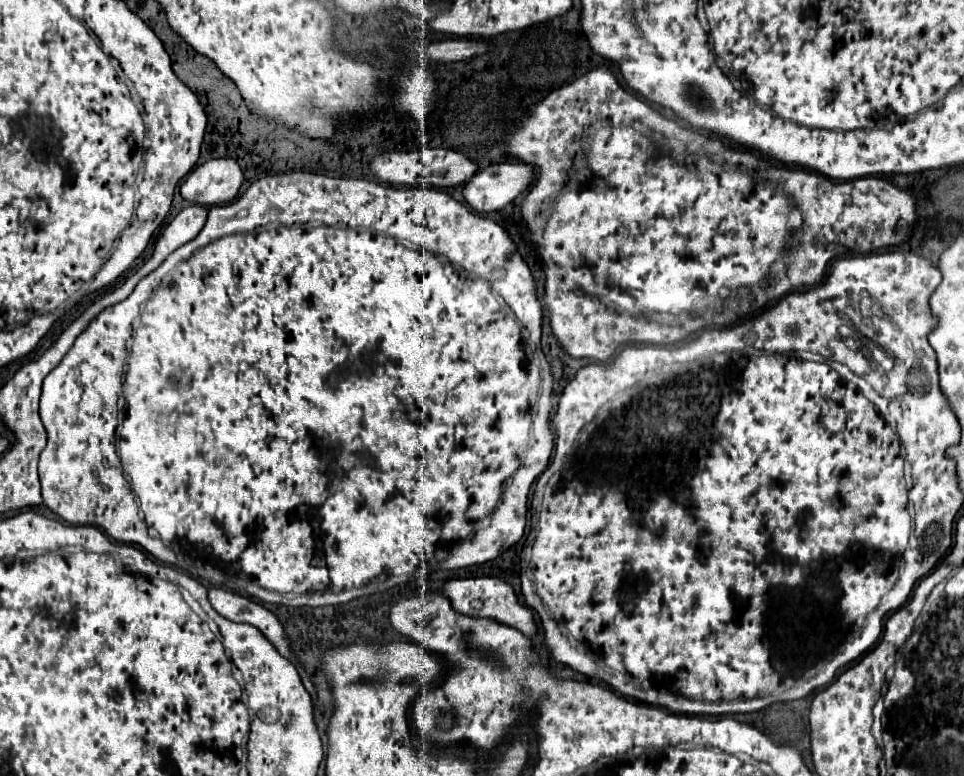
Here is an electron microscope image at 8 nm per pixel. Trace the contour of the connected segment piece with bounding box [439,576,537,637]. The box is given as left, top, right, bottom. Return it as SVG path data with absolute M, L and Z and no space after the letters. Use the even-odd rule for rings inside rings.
M473 577L473 579L451 579L439 589L443 597L447 597L451 601L451 607L457 613L469 615L469 617L487 617L493 619L497 623L509 625L517 631L521 631L527 637L533 637L537 633L533 615L529 611L529 607L521 605L515 597L515 591L511 585L507 585L505 581L497 579L497 577Z

